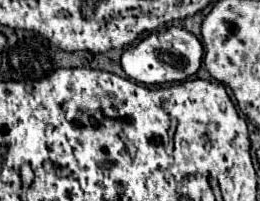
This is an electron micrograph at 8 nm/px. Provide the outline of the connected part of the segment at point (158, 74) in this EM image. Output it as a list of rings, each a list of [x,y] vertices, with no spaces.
[[[169,26],[167,30],[161,32],[161,38],[157,32],[153,32],[145,40],[141,40],[137,46],[125,50],[121,56],[121,68],[125,70],[125,74],[129,78],[133,78],[141,84],[159,86],[159,84],[183,82],[183,80],[195,76],[201,66],[201,58],[203,58],[201,42],[185,28]]]

